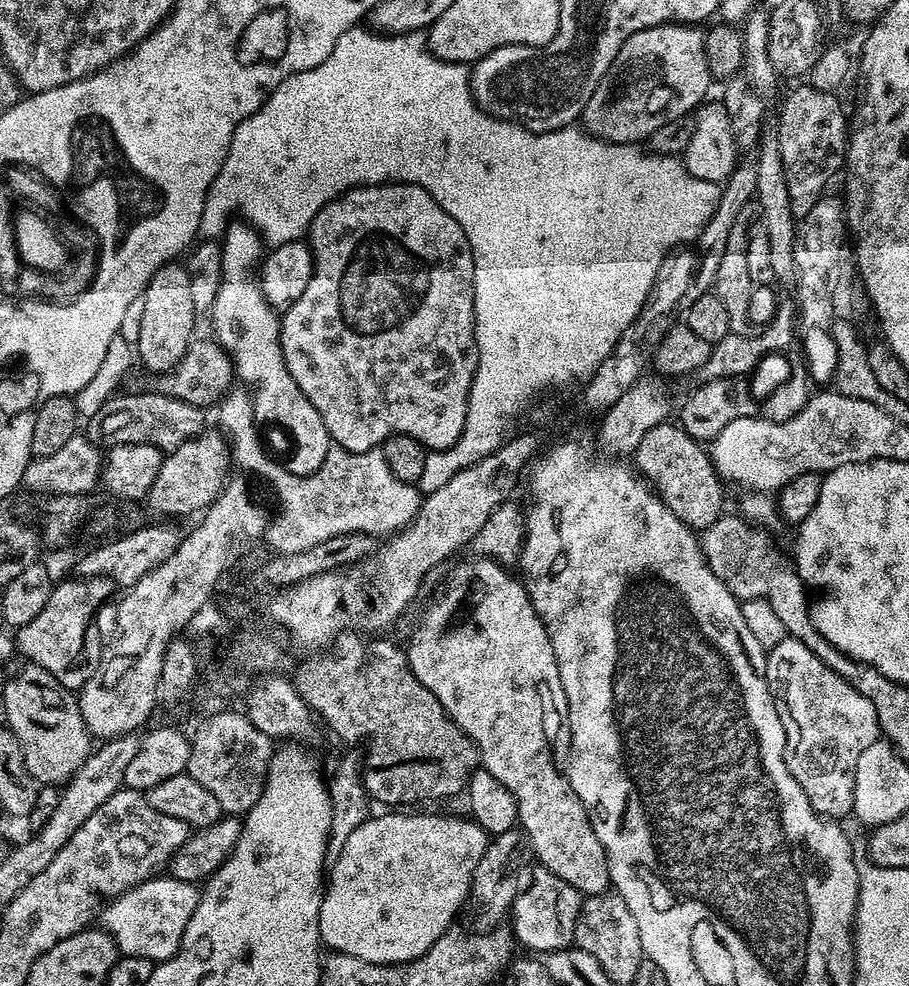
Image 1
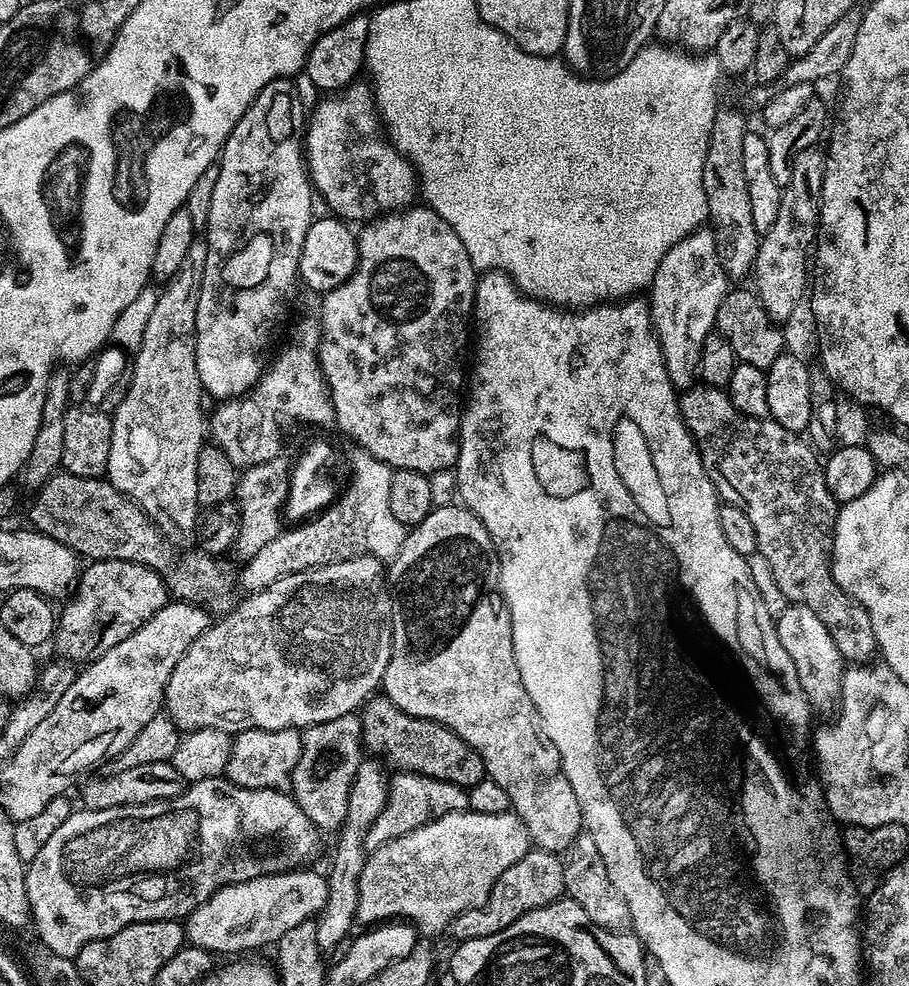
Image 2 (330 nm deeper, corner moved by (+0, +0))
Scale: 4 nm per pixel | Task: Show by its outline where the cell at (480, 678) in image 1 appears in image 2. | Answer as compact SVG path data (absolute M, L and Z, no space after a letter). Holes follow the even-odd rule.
M456 502L433 507L432 513L424 519L423 527L425 529L444 528L444 533L441 534L440 541L413 568L405 570L404 577L400 580L400 593L398 591L395 593L392 606L392 657L384 671L383 695L392 700L394 706L398 706L406 714L420 716L423 720L436 720L438 723L447 726L454 734L462 737L484 759L484 770L487 779L498 782L498 786L502 786L502 790L506 790L506 794L512 803L511 811L515 812L526 826L529 841L537 849L546 852L553 854L567 853L576 837L581 835L584 828L584 815L578 806L578 798L574 798L574 790L566 778L558 750L554 746L554 742L550 742L550 734L546 734L546 730L542 726L542 718L538 714L530 694L526 694L526 686L522 682L522 674L518 670L518 662L514 658L512 619L508 613L508 605L505 604L503 595L494 587L499 585L500 582L500 558L496 550L496 543L492 541L488 528L482 526L480 519L473 512L469 512L467 508Z

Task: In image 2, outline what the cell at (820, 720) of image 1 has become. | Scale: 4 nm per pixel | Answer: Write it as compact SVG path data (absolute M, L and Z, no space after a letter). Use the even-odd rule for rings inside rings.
M789 603L779 616L775 617L776 640L782 642L784 655L790 658L792 670L798 674L798 682L803 696L813 709L828 712L837 707L840 699L840 687L844 685L844 669L846 661L841 656L838 646L834 646L834 638L822 626L818 614L814 610L806 610L806 606Z

